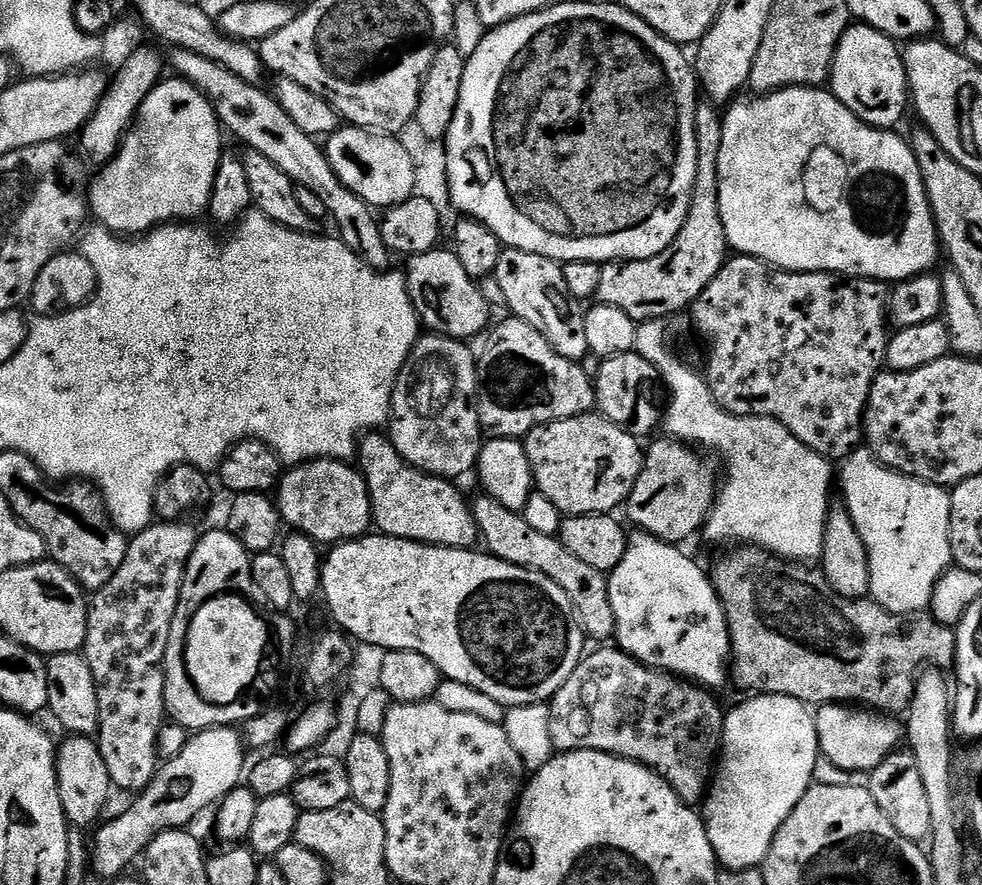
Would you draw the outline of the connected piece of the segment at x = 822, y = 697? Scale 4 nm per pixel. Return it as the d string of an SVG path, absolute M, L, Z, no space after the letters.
M736 546L728 552L713 568L710 568L712 584L720 596L724 613L728 619L728 633L732 643L732 659L730 661L730 676L740 688L745 688L748 694L763 694L765 696L789 696L801 700L806 706L823 706L826 704L843 704L845 706L867 706L880 714L904 714L912 705L917 679L925 666L936 670L948 670L956 663L956 634L953 629L942 626L930 614L913 614L911 616L895 616L890 610L883 608L871 598L851 600L836 595L830 582L824 577L819 567L809 566L804 562L784 560L767 552L764 548L751 546Z

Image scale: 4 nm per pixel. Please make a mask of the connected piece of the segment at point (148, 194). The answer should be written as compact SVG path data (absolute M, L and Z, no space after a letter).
M183 78L161 79L159 84L154 86L154 90L150 90L150 94L146 94L146 102L142 102L142 106L138 110L135 120L132 122L131 128L124 134L123 140L120 141L120 149L117 150L115 156L100 168L100 177L91 181L88 190L88 207L91 215L96 216L101 225L107 228L109 232L114 232L118 236L125 238L135 238L143 236L146 232L153 232L159 228L161 224L174 224L177 222L196 222L203 217L208 211L208 203L210 202L210 194L214 190L214 178L218 174L218 162L221 156L225 155L224 136L219 116L216 115L214 106L191 84L189 80Z

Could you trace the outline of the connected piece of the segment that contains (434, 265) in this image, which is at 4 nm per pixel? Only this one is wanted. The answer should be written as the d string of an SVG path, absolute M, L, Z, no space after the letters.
M437 246L421 256L413 256L407 261L406 279L408 292L412 296L412 305L420 315L420 323L429 333L449 336L455 340L472 342L479 332L487 333L490 328L488 319L492 312L488 309L488 300L477 281L466 274L462 262L458 262L455 251Z

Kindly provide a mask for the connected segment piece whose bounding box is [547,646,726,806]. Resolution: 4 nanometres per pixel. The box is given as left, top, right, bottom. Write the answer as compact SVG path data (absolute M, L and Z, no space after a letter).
M600 646L597 652L589 651L580 665L562 682L562 686L552 695L550 703L547 705L549 710L549 730L552 739L553 749L557 753L577 752L578 750L594 750L595 752L609 752L612 756L620 756L624 760L633 760L636 764L646 766L654 774L658 774L663 780L672 787L682 798L682 802L689 806L696 806L703 801L708 794L710 781L714 775L714 769L718 763L720 754L720 743L724 741L724 717L725 709L720 709L720 704L715 700L713 693L709 689L702 688L698 684L689 682L684 678L677 678L669 673L660 671L659 668L649 668L647 664L636 660L630 654L620 651L616 646Z

